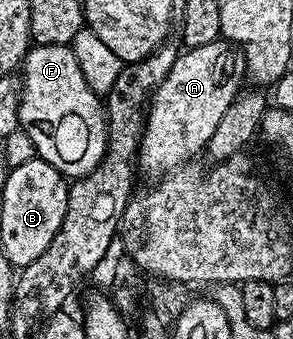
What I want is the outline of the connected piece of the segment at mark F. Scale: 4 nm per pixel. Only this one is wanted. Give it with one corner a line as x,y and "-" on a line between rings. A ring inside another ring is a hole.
35,45
28,50
27,57
21,64
19,100
19,125
25,133
29,133
38,158
53,165
53,169
57,169
71,181
97,169
97,165
103,160
103,154
107,151
105,103
89,85
89,81
85,81
85,73
81,73
81,65
77,65
77,57
72,53
70,46

